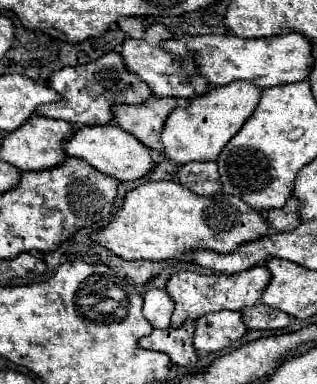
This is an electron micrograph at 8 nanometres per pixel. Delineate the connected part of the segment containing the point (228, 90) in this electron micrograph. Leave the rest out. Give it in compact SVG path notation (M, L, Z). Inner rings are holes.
M236 80L226 86L214 86L208 94L192 100L186 108L176 108L164 124L164 154L176 164L186 164L192 160L216 160L230 138L236 136L236 132L252 116L258 106L260 94L262 88L258 88L254 82Z

